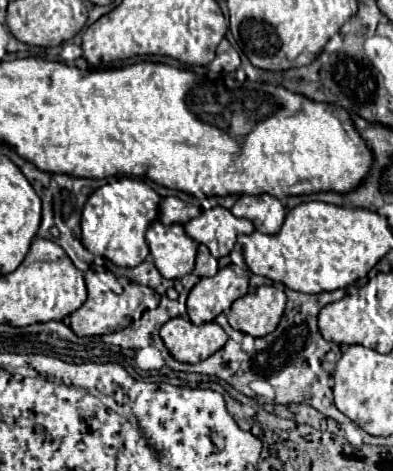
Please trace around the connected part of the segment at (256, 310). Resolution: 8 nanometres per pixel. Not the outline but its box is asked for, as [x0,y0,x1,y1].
[228,285,286,337]

